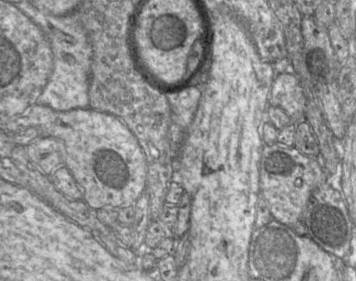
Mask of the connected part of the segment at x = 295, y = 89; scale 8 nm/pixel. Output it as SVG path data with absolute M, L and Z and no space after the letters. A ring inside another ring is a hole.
M291 73L276 75L269 94L269 104L282 108L294 124L304 121L306 96L299 77Z

